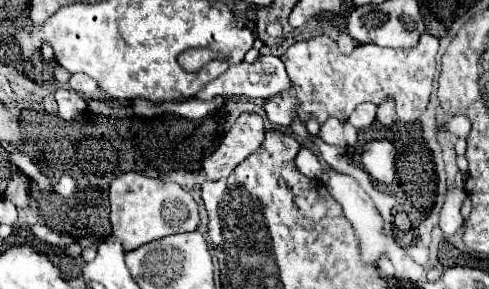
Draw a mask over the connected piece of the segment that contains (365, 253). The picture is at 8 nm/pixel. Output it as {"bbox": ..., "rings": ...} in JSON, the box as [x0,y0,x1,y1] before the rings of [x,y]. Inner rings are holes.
{"bbox":[322,171,406,265],"rings":[[[326,171],[322,177],[322,183],[326,185],[328,193],[342,205],[344,209],[344,217],[352,223],[354,233],[358,237],[358,247],[362,253],[362,263],[366,265],[376,265],[376,261],[380,257],[388,257],[390,261],[404,261],[406,259],[406,251],[384,231],[384,219],[380,215],[380,211],[376,209],[376,205],[372,203],[372,199],[368,197],[368,193],[356,183],[356,179],[336,173],[336,171]]]}

